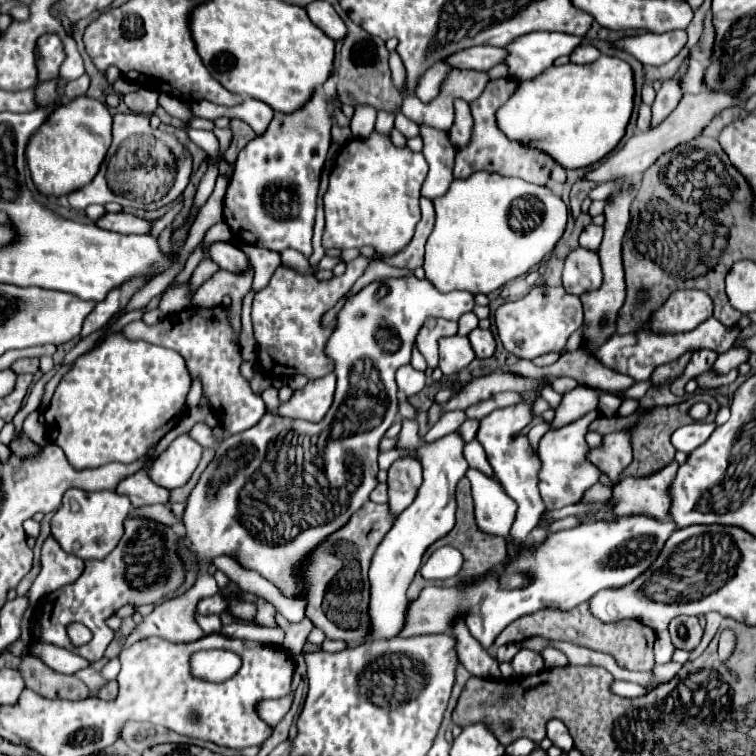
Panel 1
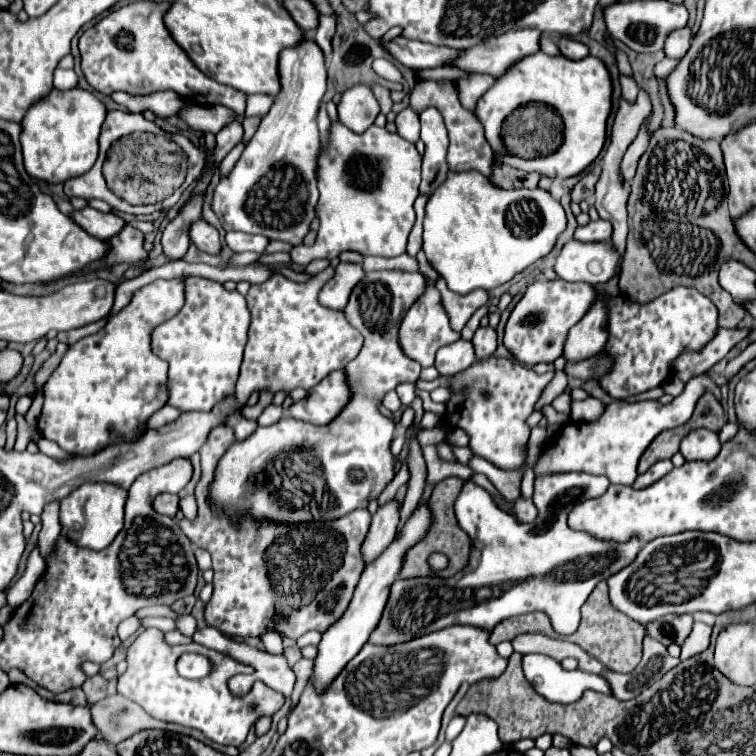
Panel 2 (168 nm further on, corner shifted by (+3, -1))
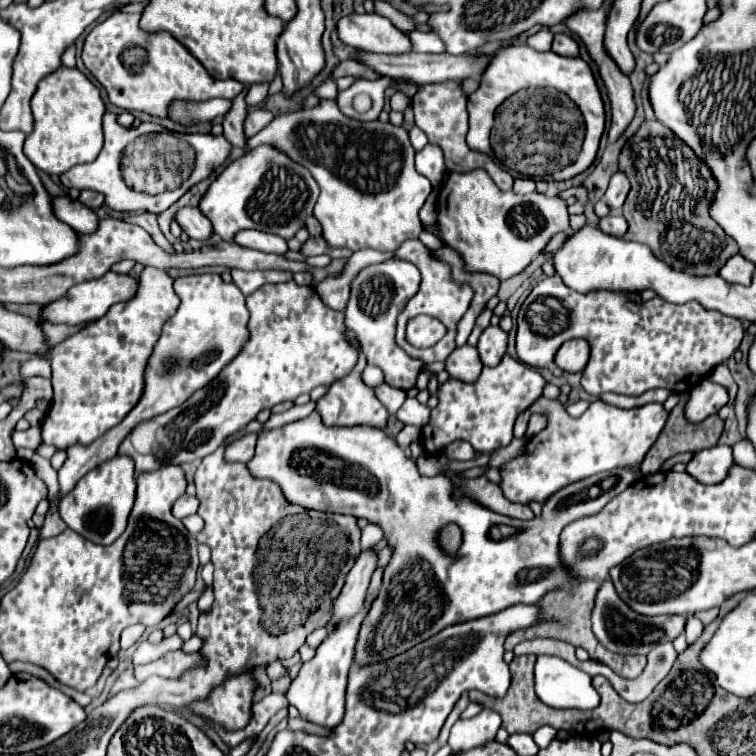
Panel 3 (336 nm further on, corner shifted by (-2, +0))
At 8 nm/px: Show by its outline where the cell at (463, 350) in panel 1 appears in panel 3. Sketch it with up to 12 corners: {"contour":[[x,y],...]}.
{"contour":[[456,347],[446,359],[450,377],[472,383],[482,371],[478,349]]}

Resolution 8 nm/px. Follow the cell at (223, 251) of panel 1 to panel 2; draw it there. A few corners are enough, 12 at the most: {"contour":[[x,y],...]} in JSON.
{"contour":[[203,218],[189,226],[191,242],[209,254],[221,250],[219,232]]}

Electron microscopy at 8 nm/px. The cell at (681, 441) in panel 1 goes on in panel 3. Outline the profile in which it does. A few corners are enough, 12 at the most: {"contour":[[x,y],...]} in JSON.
{"contour":[[732,449],[694,453],[686,471],[700,483],[720,483],[732,467]]}

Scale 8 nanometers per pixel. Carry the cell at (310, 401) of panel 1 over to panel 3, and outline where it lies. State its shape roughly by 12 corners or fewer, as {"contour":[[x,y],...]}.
{"contour":[[366,359],[316,401],[324,425],[386,427],[388,411],[362,381]]}

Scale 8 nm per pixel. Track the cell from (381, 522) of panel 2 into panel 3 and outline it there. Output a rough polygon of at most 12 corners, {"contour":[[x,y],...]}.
{"contour":[[374,547],[360,553],[336,599],[334,617],[352,617],[364,607],[376,565]]}

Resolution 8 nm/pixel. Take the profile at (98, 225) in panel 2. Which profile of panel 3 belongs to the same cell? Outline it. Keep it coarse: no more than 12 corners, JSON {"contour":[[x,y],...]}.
{"contour":[[56,197],[54,213],[80,233],[98,229],[100,217],[70,197]]}

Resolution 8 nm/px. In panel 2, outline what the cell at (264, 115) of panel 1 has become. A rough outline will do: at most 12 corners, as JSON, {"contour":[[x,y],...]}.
{"contour":[[249,96],[249,116],[265,116],[271,96]]}

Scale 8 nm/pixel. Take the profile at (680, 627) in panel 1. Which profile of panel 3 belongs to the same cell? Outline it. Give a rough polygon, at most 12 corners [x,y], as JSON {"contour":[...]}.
{"contour":[[604,581],[594,635],[614,653],[646,655],[684,633],[682,615],[636,615]]}

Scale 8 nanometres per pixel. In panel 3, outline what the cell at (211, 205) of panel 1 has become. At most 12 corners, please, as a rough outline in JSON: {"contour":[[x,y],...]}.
{"contour":[[322,101],[270,143],[320,185],[328,247],[396,251],[430,181],[406,129]]}

